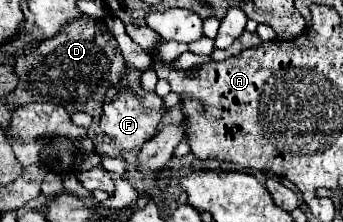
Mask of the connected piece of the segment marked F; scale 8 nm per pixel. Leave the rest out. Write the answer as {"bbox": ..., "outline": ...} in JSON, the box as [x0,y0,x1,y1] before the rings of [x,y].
{"bbox":[99,68,165,152],"outline":[[[129,68],[129,74],[117,86],[113,86],[109,90],[107,106],[103,106],[103,114],[101,114],[101,122],[99,122],[103,134],[109,136],[115,142],[115,146],[125,152],[141,148],[147,140],[151,140],[153,134],[157,132],[157,124],[159,124],[161,116],[165,114],[161,98],[157,94],[147,94],[145,90],[141,90],[139,76],[141,76],[141,72]]]}

